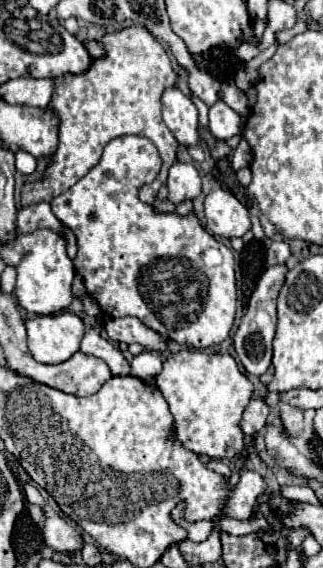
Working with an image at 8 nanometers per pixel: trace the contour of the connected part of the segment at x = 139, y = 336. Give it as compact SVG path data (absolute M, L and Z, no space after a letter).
M122 316L122 318L112 318L106 322L106 334L114 342L126 342L126 344L142 344L146 350L152 352L164 352L168 338L160 336L156 330L148 328L134 316Z

